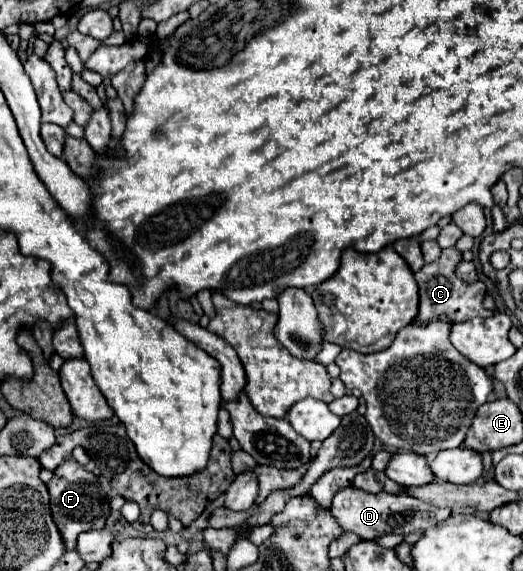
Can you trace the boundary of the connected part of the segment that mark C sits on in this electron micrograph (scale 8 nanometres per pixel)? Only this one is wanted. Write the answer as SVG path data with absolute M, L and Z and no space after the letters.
M448 247L442 251L440 259L434 263L424 265L416 273L416 281L420 287L420 311L418 311L418 323L428 323L432 319L438 319L440 315L450 317L452 323L462 323L472 317L490 317L492 311L484 309L482 301L486 295L486 285L484 281L474 281L474 283L464 283L460 277L456 277L456 265L462 261L462 251L456 247Z

